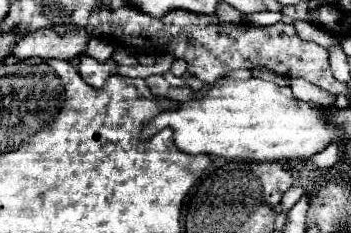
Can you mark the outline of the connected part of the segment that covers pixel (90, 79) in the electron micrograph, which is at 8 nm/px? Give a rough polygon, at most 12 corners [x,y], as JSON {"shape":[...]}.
{"shape":[[81,57],[83,81],[103,87],[115,73],[113,61],[101,65],[93,57]]}

